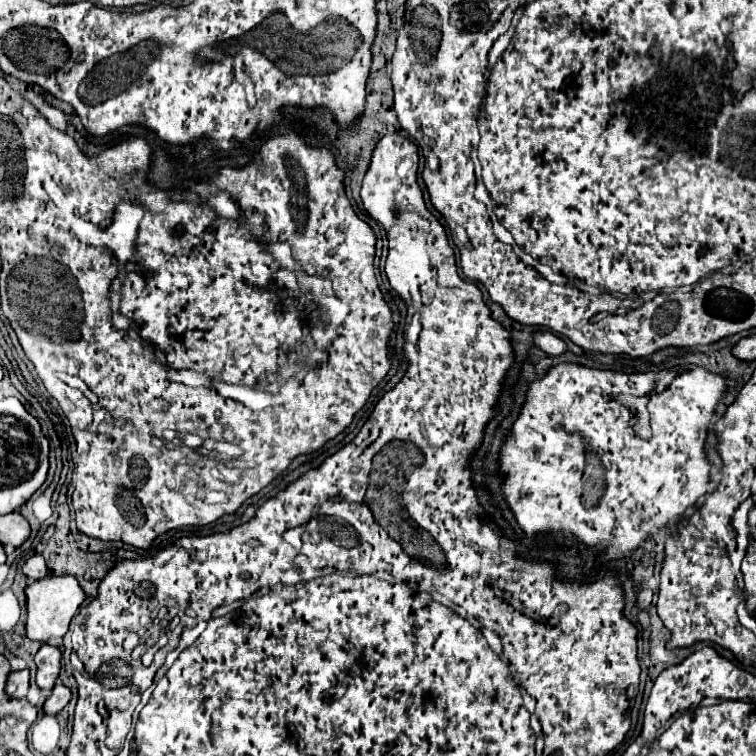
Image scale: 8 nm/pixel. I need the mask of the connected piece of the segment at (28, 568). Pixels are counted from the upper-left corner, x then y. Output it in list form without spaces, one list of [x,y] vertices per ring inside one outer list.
[[[36,554],[36,556],[32,556],[32,558],[28,558],[22,570],[24,570],[24,574],[26,574],[30,580],[40,580],[40,578],[48,576],[46,562],[44,562],[44,558],[42,558],[42,556],[38,556],[38,554]]]

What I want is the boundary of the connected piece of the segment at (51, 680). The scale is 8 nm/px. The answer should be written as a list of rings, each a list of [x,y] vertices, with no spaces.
[[[42,644],[42,648],[36,654],[36,664],[38,664],[36,684],[44,690],[52,690],[54,684],[56,684],[56,678],[60,674],[60,668],[62,668],[60,650],[56,646]]]

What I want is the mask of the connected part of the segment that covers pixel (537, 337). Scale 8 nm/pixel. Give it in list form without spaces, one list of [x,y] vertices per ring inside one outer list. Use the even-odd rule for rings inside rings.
[[[534,332],[534,342],[540,350],[544,350],[548,356],[562,356],[568,352],[564,340],[550,332]]]

